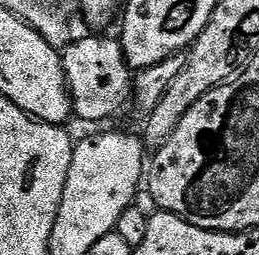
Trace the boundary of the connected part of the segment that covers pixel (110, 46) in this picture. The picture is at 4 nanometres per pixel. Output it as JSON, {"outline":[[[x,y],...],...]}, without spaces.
{"outline":[[[90,34],[83,40],[71,39],[66,47],[61,49],[62,66],[64,68],[64,78],[70,91],[70,106],[75,117],[82,120],[106,120],[109,116],[114,116],[122,107],[126,100],[132,96],[132,69],[126,63],[126,55],[121,43],[117,39],[109,40],[106,34]]]}

